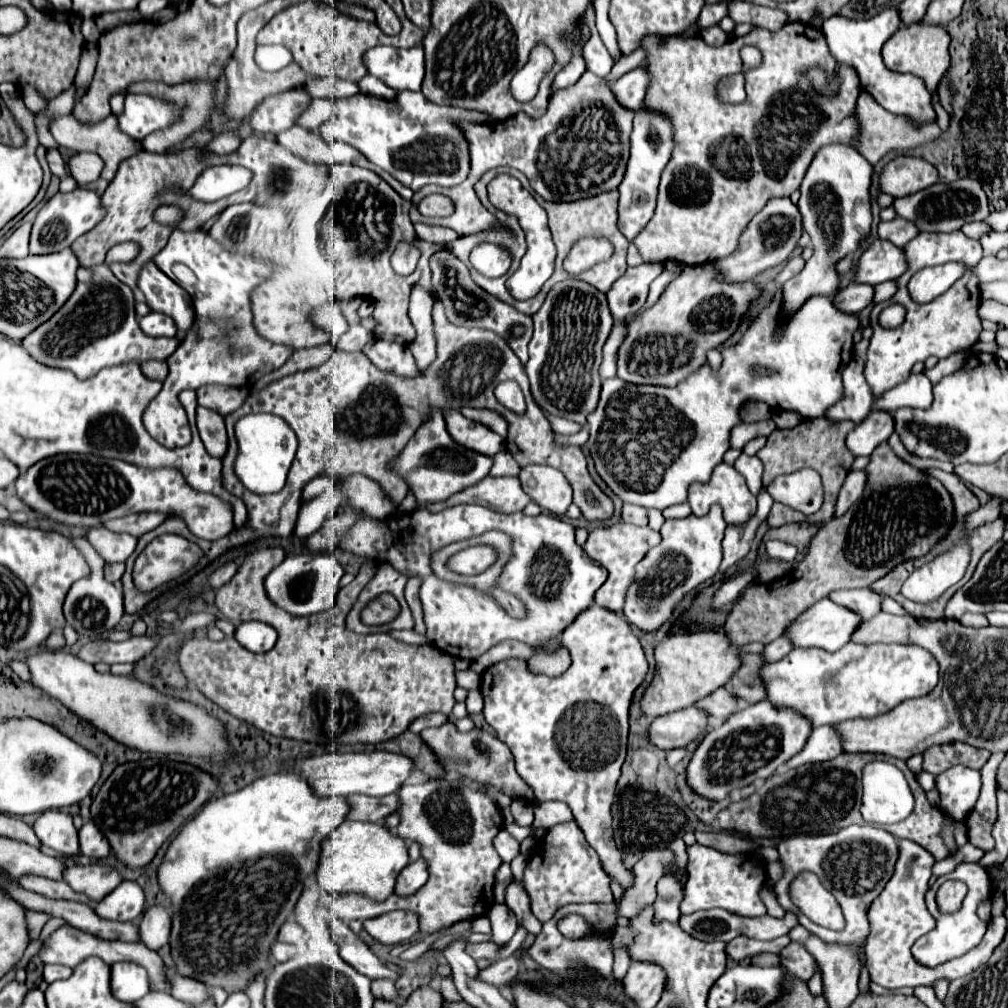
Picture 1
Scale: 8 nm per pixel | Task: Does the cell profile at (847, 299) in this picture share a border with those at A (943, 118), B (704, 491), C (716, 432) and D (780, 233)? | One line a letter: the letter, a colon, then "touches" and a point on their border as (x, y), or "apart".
A: apart
B: apart
C: touches (840, 309)
D: apart

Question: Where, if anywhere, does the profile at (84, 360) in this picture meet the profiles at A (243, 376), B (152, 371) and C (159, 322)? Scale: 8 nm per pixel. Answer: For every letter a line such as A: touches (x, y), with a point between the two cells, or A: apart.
A: touches (172, 352)
B: touches (153, 359)
C: touches (146, 334)

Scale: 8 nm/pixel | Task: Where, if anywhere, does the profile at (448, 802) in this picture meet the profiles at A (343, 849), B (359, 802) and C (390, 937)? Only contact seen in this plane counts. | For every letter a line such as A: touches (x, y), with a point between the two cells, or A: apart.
A: touches (361, 894)
B: touches (399, 802)
C: touches (396, 910)

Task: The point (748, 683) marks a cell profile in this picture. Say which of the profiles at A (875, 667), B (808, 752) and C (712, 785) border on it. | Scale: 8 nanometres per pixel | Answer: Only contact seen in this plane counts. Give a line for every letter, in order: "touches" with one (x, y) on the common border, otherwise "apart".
A: touches (762, 682)
B: apart
C: touches (756, 702)

